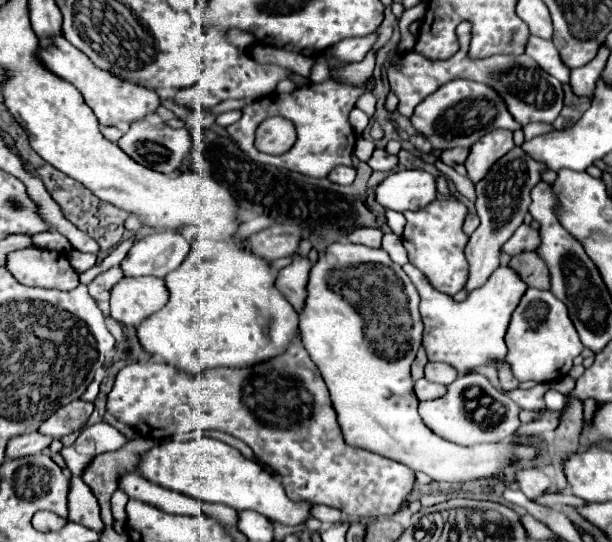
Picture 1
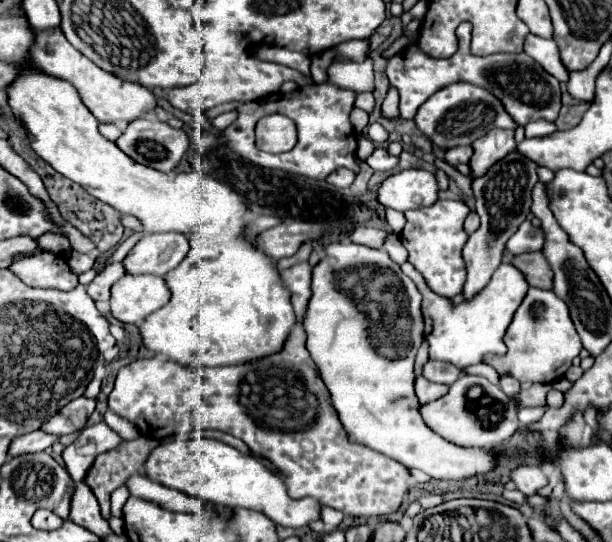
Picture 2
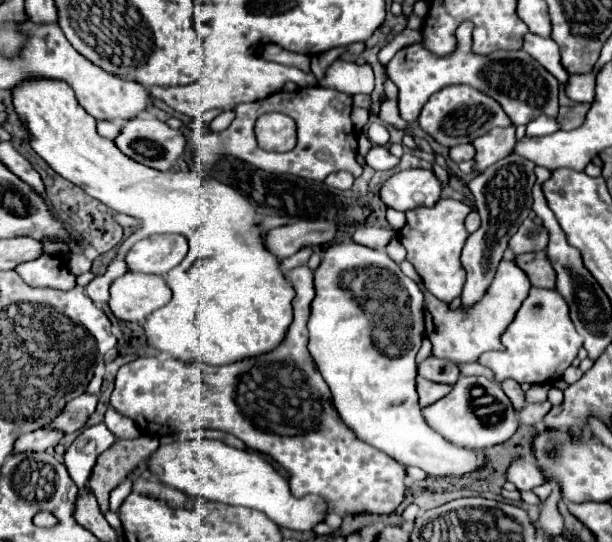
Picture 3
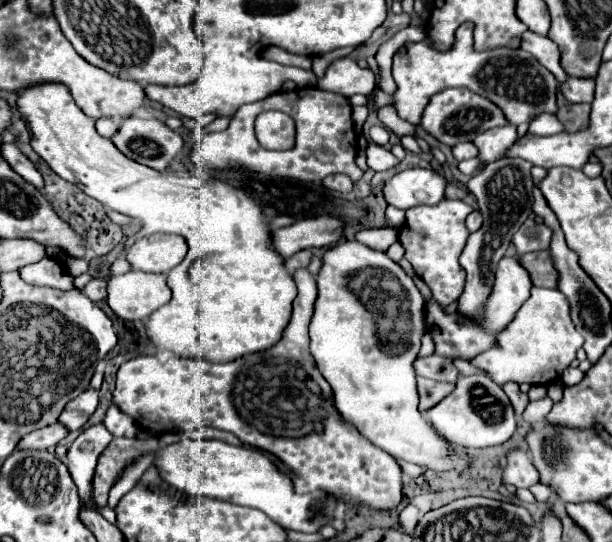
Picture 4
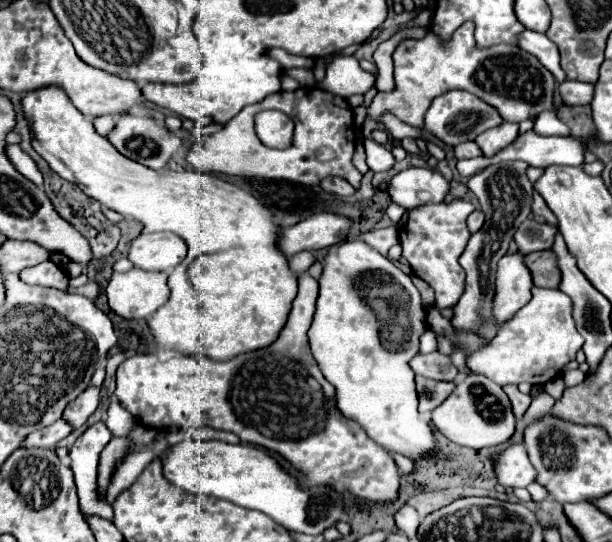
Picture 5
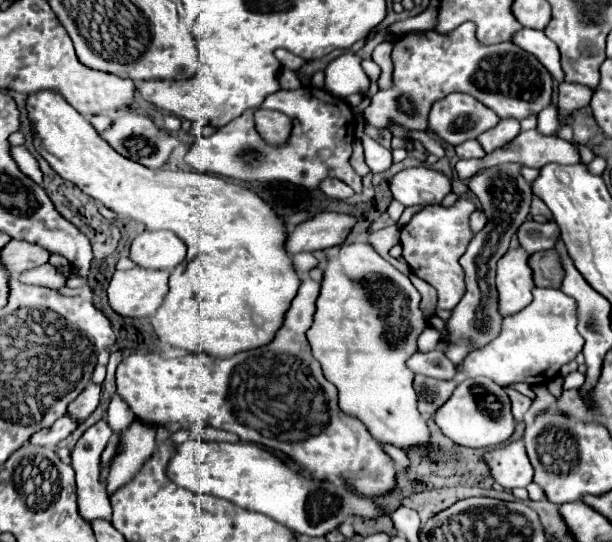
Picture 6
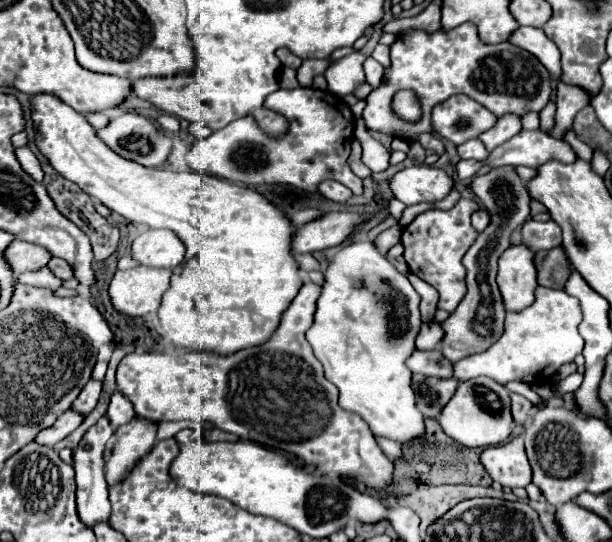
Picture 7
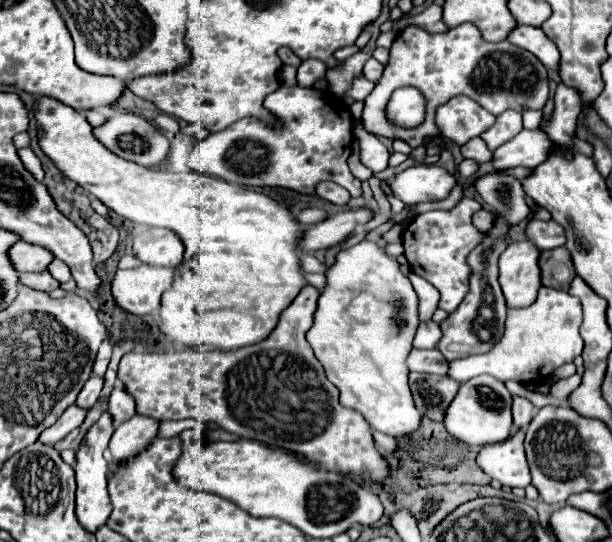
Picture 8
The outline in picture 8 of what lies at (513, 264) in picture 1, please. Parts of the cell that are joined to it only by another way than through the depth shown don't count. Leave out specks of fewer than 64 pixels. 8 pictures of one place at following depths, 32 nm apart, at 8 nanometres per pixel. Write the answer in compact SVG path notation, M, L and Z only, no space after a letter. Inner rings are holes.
M554 248L554 250L540 252L538 266L540 266L542 286L548 286L548 288L568 290L568 284L572 276L576 274L566 248Z

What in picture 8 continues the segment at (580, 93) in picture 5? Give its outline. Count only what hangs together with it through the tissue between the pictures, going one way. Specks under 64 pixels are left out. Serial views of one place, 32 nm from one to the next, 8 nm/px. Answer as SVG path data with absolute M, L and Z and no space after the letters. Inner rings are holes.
M558 84L554 96L556 108L550 122L542 122L542 130L550 136L550 140L570 140L576 130L576 118L582 112L582 96L574 88L566 88L566 84ZM566 98L574 106L566 106Z

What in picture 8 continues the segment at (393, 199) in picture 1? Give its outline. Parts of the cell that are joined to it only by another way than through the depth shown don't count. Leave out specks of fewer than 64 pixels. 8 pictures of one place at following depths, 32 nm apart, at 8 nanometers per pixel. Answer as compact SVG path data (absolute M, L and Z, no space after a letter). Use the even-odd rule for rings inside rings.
M412 166L404 172L396 174L390 184L394 196L398 196L406 206L414 206L418 202L434 202L444 200L450 190L456 186L456 178L448 174L440 166Z

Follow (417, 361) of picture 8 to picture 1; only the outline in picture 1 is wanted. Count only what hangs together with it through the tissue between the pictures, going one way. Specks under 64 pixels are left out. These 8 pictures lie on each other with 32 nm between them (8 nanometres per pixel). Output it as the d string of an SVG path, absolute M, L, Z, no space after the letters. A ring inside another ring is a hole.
M428 362L426 368L424 368L424 376L430 382L448 386L458 378L458 372L454 368L448 368L448 364L432 364L432 362Z

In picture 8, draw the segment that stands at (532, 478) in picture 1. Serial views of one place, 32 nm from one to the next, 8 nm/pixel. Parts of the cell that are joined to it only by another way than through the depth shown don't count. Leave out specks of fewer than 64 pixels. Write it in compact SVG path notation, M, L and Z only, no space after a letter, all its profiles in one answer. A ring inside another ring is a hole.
M524 430L502 444L484 446L478 454L478 464L502 486L526 488L530 484L530 468L524 454Z

